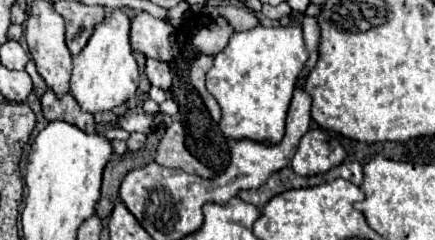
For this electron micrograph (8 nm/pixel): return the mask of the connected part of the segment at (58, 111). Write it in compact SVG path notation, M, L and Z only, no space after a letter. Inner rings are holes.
M46 91L42 95L42 111L44 117L48 121L68 121L78 125L78 128L86 131L86 133L96 133L94 116L88 112L84 112L76 103L76 99L72 97L72 93L66 93L62 99L58 99L54 95L54 91Z

